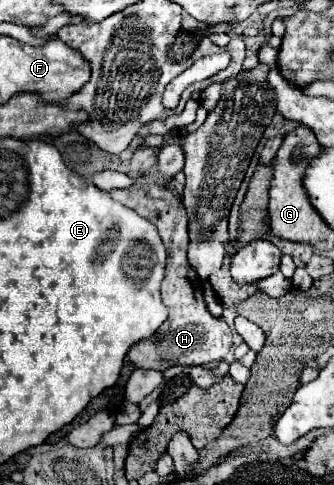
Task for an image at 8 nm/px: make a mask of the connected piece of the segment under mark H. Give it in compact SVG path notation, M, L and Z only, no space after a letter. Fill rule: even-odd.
M163 146L157 154L155 166L146 171L144 177L137 178L127 190L109 192L113 200L137 210L141 216L153 222L159 228L159 234L167 248L167 268L165 280L161 284L161 296L165 306L169 308L169 318L155 336L141 340L127 354L137 368L149 368L159 372L165 372L171 366L203 366L215 360L223 360L233 346L233 336L227 322L223 318L213 318L205 306L201 280L187 262L187 212L181 199L166 187L167 180L183 168L183 162L185 156L179 146ZM140 180L144 181L140 184Z

